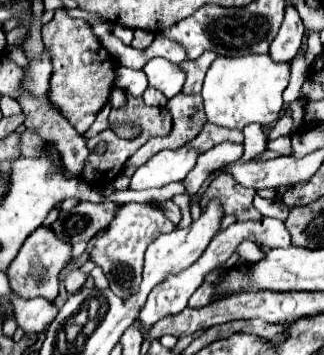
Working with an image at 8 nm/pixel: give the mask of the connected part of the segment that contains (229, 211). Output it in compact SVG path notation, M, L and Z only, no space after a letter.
M222 173L222 175L212 179L208 191L200 199L200 207L204 209L204 207L208 207L208 203L212 199L218 199L220 205L222 205L222 215L224 217L234 215L238 221L256 221L262 215L252 205L254 195L256 195L254 189L242 187L240 183L234 181L232 175Z

